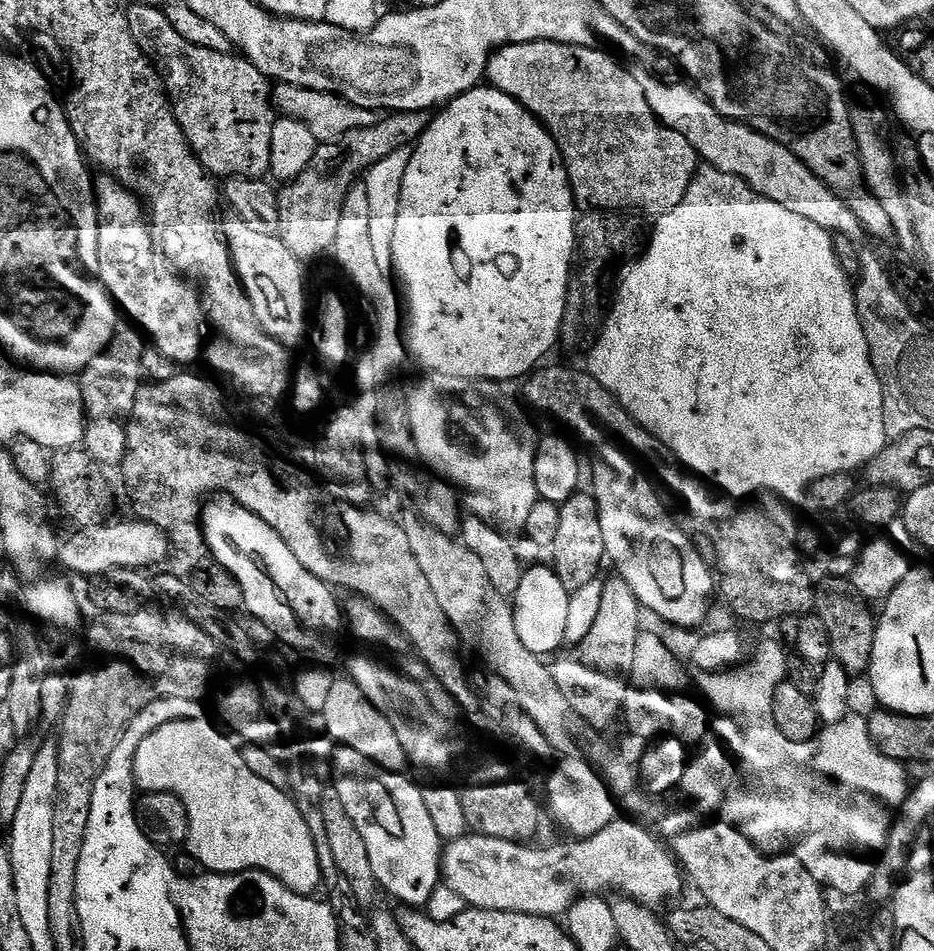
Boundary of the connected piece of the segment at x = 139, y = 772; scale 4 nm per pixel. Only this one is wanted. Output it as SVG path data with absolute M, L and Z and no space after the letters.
M201 718L198 720L170 722L158 730L154 730L154 734L150 734L150 738L146 738L142 742L142 746L138 746L138 754L132 763L132 772L136 776L137 789L141 793L169 792L172 796L180 799L182 806L186 806L186 814L190 822L186 851L204 867L201 869L207 870L212 874L231 874L233 872L259 870L270 874L275 880L285 884L291 892L297 892L299 896L312 896L315 893L315 888L319 889L321 887L322 881L320 878L320 867L318 866L318 854L314 850L314 838L310 838L310 830L306 826L306 822L302 822L302 814L298 814L291 796L288 795L285 789L270 786L270 782L262 782L262 778L258 778L258 774L254 774L250 770L250 766L246 766L241 749L239 747L236 749L214 725L207 724L206 720Z

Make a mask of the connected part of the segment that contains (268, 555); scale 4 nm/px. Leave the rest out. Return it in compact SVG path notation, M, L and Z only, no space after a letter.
M216 494L205 503L202 509L202 523L204 525L204 542L207 551L210 553L211 559L217 560L220 565L238 578L238 586L242 586L242 594L244 595L244 608L256 620L261 620L274 635L276 640L281 644L288 644L290 647L299 649L301 653L307 652L324 652L336 640L340 628L342 632L342 604L336 601L337 593L333 591L329 585L323 584L318 578L314 578L314 574L310 574L306 570L306 566L302 566L302 562L298 562L298 558L294 558L294 553L290 550L290 546L286 546L286 542L282 542L282 538L278 538L278 534L274 534L274 530L270 530L270 526L266 526L266 522L262 522L262 518L258 518L256 514L250 510L246 510L240 503L233 500L232 497L223 494Z

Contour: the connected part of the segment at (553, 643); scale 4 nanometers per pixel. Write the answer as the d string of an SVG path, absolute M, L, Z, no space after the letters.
M550 566L529 567L525 571L511 605L518 638L522 638L530 654L548 658L548 655L551 657L565 647L566 617L570 611L569 595L566 586L562 586L562 578L558 578L558 574Z

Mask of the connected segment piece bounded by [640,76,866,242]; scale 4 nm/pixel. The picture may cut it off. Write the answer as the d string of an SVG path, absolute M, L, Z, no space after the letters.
M656 76L640 80L653 114L670 130L678 130L678 134L694 146L697 157L705 165L734 174L747 182L759 196L778 202L778 206L786 206L786 210L802 214L802 218L810 218L810 222L818 222L818 226L837 237L845 236L853 242L865 239L864 227L858 222L854 210L846 206L838 193L831 192L789 148L782 146L782 142L718 114L718 110L714 110L714 106L710 106L710 102L695 87L684 84L667 84Z

